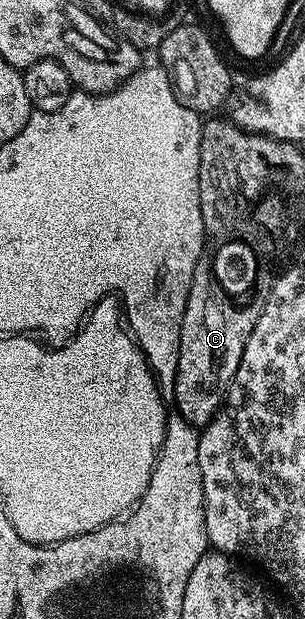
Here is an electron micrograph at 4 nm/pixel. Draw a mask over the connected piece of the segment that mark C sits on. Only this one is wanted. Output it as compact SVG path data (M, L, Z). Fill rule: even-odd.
M201 258L194 266L194 278L190 282L190 294L186 298L186 310L182 314L182 334L178 350L178 370L172 396L176 400L175 411L188 424L209 424L220 410L228 387L242 362L246 342L260 317L261 305L248 304L239 308L237 301L224 292L212 273L211 259Z

